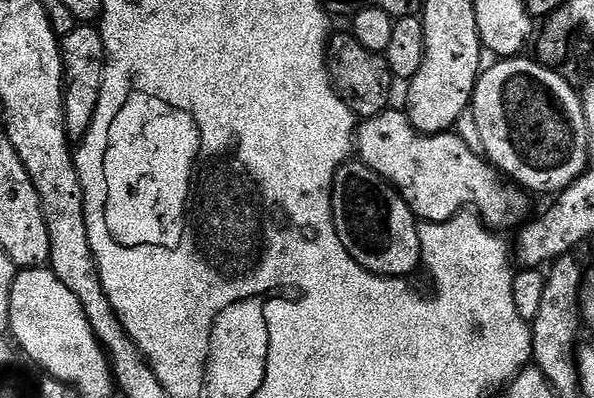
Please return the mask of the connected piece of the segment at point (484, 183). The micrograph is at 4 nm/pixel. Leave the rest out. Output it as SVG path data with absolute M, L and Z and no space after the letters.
M388 109L358 128L357 155L364 167L399 192L411 206L416 220L424 224L447 223L453 216L473 209L492 229L520 226L519 214L523 211L520 192L514 186L505 187L500 172L480 152L469 149L458 133L421 135L402 110Z

